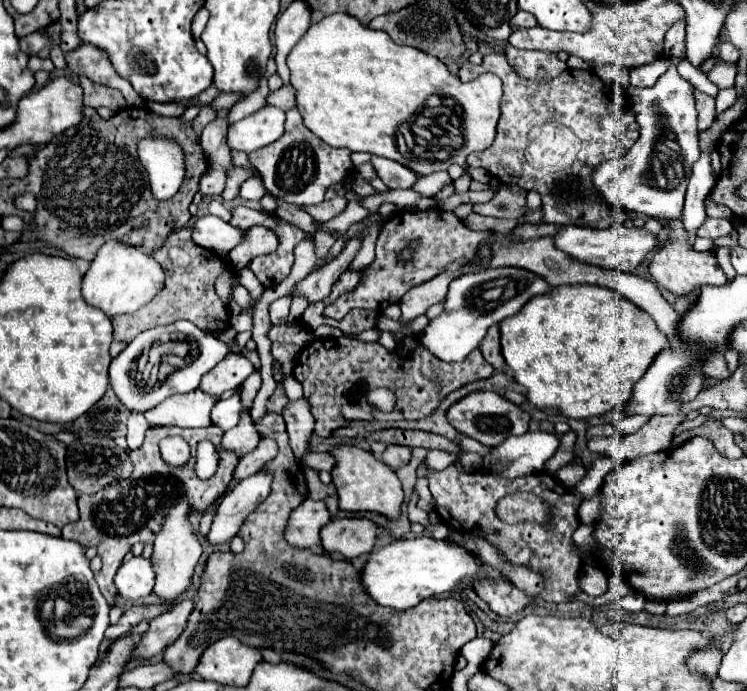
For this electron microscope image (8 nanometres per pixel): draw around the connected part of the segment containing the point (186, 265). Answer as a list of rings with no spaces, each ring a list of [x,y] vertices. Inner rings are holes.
[[[182,228],[180,232],[174,232],[172,236],[168,236],[164,248],[152,252],[152,256],[162,264],[162,268],[166,272],[166,284],[156,294],[156,298],[150,304],[146,304],[144,308],[140,308],[138,312],[120,314],[120,316],[112,318],[114,340],[128,344],[142,330],[148,330],[148,328],[154,328],[160,324],[172,324],[174,320],[180,320],[180,318],[194,322],[198,328],[202,328],[204,332],[210,332],[210,334],[230,328],[228,306],[216,294],[214,284],[220,274],[234,274],[232,264],[228,264],[216,252],[208,252],[206,248],[200,248],[198,244],[194,244],[192,228]]]

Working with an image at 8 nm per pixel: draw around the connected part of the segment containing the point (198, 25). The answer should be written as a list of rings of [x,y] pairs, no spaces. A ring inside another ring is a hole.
[[[200,8],[198,14],[196,14],[196,18],[194,18],[194,22],[192,22],[192,36],[194,36],[194,38],[198,38],[198,36],[202,34],[202,30],[204,30],[204,26],[206,26],[208,18],[210,18],[208,8]]]

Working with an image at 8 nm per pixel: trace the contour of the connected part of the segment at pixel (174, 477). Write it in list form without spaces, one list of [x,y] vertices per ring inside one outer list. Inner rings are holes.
[[[176,426],[148,428],[144,444],[138,450],[130,452],[130,460],[132,460],[132,466],[134,466],[132,478],[116,480],[96,494],[82,494],[78,498],[80,518],[76,522],[66,524],[62,528],[62,536],[78,540],[82,546],[98,548],[98,556],[102,558],[102,570],[96,574],[96,582],[98,582],[100,592],[104,594],[104,598],[108,600],[110,606],[114,604],[114,596],[116,596],[114,576],[116,576],[116,570],[122,564],[122,558],[132,550],[132,546],[136,542],[144,542],[144,544],[154,542],[156,532],[162,530],[164,516],[168,514],[168,510],[176,502],[188,500],[190,512],[208,512],[214,506],[214,502],[220,500],[220,496],[228,490],[228,484],[232,480],[232,472],[238,464],[238,458],[220,450],[220,438],[222,438],[222,430],[218,426],[198,428],[198,430],[182,430],[182,428],[176,428]],[[174,434],[188,438],[192,450],[200,440],[208,438],[210,442],[214,442],[220,462],[218,462],[218,470],[212,478],[208,478],[208,480],[194,478],[192,462],[178,468],[178,466],[166,464],[160,458],[160,448],[158,448],[160,440],[166,438],[166,436],[174,436]]]

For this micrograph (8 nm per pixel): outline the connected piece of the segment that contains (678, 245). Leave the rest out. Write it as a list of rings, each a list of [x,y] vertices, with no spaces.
[[[666,220],[664,228],[668,230],[668,240],[662,248],[656,250],[652,262],[650,262],[650,274],[654,282],[674,294],[688,294],[694,288],[700,288],[704,284],[720,286],[726,282],[726,274],[718,264],[718,258],[714,252],[698,252],[688,242],[688,234],[684,230],[684,224],[680,220]]]

